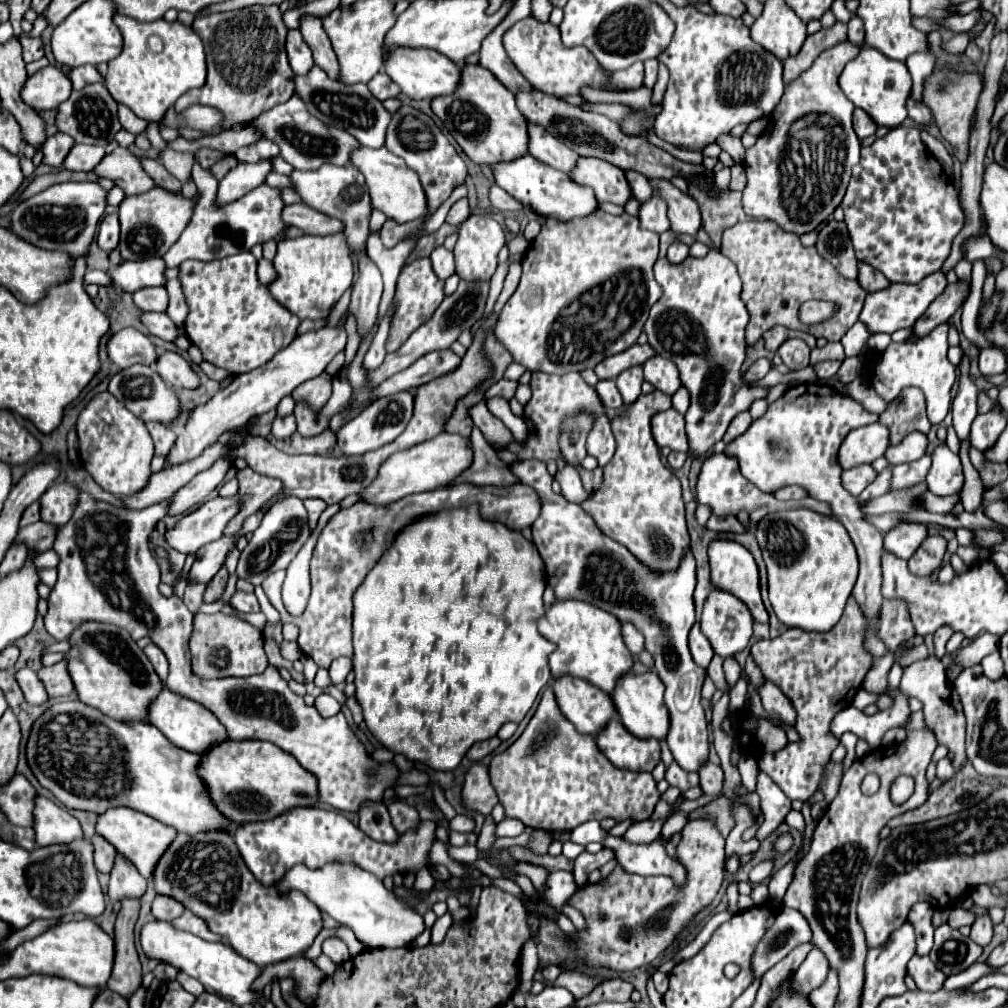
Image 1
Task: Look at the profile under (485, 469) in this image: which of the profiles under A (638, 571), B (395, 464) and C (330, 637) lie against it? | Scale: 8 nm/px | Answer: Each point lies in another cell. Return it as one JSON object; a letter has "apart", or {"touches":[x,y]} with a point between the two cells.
{"A":{"touches":[512,473]},"B":{"touches":[466,467]},"C":{"touches":[482,485]}}

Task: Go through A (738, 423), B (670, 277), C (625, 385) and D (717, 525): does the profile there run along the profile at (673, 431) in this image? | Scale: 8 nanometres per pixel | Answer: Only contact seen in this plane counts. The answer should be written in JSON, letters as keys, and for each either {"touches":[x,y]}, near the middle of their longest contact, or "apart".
{"A":"apart","B":{"touches":[686,433]},"C":"apart","D":"apart"}

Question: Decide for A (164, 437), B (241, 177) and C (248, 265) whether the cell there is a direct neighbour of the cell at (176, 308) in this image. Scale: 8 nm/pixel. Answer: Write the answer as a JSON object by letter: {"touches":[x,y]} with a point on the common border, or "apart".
{"A":"apart","B":"apart","C":{"touches":[184,300]}}

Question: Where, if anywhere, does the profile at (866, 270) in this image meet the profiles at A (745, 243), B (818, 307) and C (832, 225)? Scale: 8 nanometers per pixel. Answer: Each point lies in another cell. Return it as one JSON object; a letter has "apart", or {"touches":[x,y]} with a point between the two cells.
{"A":{"touches":[861,285]},"B":"apart","C":{"touches":[856,269]}}

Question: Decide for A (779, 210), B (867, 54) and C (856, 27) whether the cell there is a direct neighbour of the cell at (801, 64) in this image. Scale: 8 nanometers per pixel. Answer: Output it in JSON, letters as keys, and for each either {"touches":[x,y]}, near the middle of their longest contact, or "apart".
{"A":{"touches":[814,59]},"B":"apart","C":{"touches":[846,30]}}

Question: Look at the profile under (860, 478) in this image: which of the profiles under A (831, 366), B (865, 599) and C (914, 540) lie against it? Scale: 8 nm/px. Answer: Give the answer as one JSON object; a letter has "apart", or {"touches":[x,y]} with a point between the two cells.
{"A":"apart","B":{"touches":[845,488]},"C":"apart"}

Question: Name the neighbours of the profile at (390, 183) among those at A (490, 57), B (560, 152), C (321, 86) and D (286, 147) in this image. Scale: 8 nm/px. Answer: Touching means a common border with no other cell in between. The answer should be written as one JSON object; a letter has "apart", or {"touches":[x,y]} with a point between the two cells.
{"A":"apart","B":"apart","C":{"touches":[372,147]},"D":{"touches":[351,152]}}

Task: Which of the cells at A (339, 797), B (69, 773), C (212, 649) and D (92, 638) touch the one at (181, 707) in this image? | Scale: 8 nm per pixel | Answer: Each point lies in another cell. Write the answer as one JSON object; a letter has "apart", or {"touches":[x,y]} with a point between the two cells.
{"A":{"touches":[203,707]},"B":{"touches":[171,741]},"C":"apart","D":{"touches":[151,704]}}

